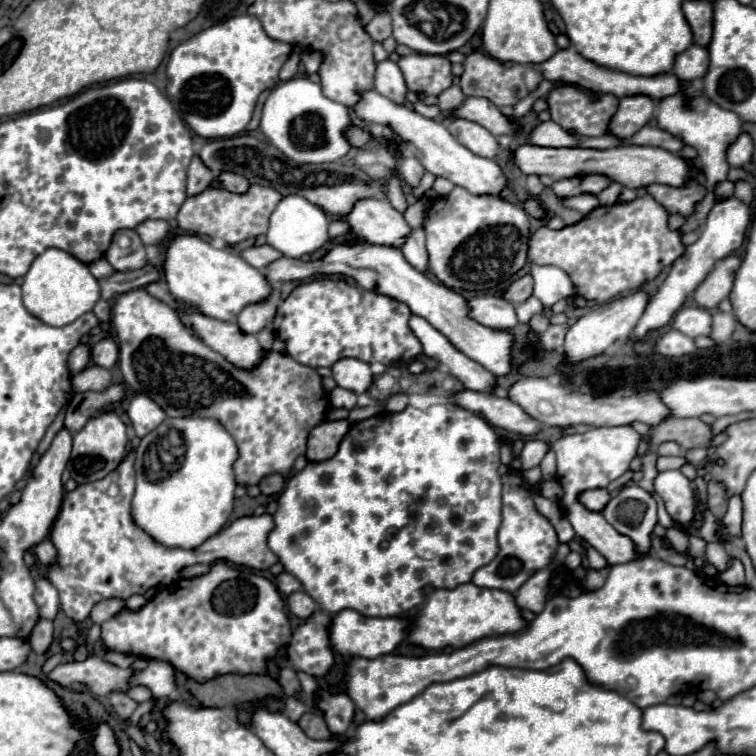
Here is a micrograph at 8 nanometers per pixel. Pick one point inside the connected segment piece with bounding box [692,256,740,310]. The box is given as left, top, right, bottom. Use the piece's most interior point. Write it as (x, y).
(716, 287)

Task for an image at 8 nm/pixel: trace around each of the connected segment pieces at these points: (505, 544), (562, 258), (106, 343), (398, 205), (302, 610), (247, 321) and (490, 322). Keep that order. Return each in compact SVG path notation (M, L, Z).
M510 470L502 476L504 484L504 504L502 504L502 526L498 532L498 556L476 570L472 582L482 588L498 588L506 592L516 592L536 570L550 566L558 548L558 534L548 518L544 518L532 500L530 484L522 478L520 470Z
M644 196L608 208L598 206L582 222L558 232L542 226L530 236L528 260L562 268L570 276L578 296L604 304L654 280L682 252L680 232L668 228L668 212L652 196Z
M102 338L92 346L92 360L102 368L112 368L118 360L118 344L112 338Z
M392 170L392 175L388 182L387 199L390 204L401 213L404 213L408 208L408 203L402 191L396 170Z
M304 590L290 594L290 596L286 598L286 602L288 602L288 610L290 610L294 616L302 618L302 620L306 620L308 616L312 616L312 612L316 610L316 602L314 602Z
M274 290L268 300L260 302L260 304L246 306L238 314L240 330L244 330L246 334L258 334L266 324L270 324L274 320L274 314L276 314L276 300L278 300L278 296L280 296L280 292Z
M480 296L470 300L470 316L490 328L514 328L518 324L514 304L500 296Z

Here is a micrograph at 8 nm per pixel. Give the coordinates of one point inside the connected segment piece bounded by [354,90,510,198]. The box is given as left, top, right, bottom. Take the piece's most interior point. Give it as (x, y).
(440, 153)

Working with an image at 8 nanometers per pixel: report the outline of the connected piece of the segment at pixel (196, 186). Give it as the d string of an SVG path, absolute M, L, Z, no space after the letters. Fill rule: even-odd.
M194 156L188 168L188 196L200 194L204 188L210 186L212 180L214 180L212 170L208 170L204 162L200 162L200 156Z

